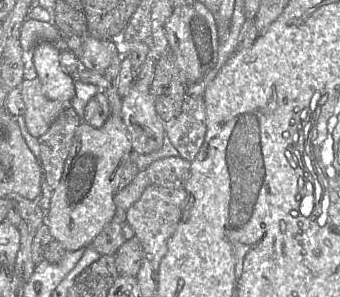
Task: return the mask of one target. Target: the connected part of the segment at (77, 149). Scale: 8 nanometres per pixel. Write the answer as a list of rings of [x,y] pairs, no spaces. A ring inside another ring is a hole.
[[[110,115],[102,127],[95,128],[82,121],[74,134],[72,144],[65,160],[64,170],[57,188],[52,192],[46,223],[53,239],[60,242],[66,251],[86,248],[98,234],[116,218],[114,194],[117,191],[119,168],[131,157],[133,152],[122,116]]]

